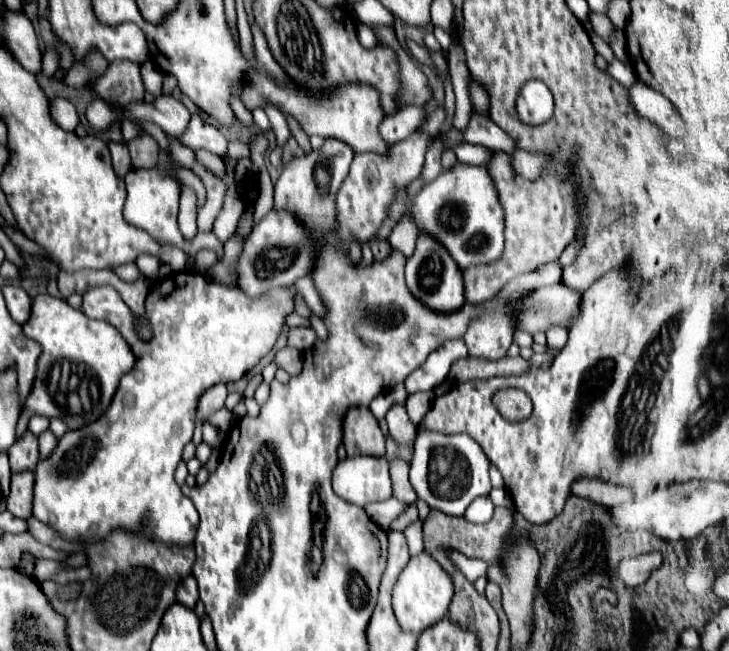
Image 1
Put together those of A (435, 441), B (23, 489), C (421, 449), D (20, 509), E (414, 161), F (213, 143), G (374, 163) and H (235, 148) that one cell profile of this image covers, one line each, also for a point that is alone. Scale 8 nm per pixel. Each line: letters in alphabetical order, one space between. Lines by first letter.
A C
B D
E G
F
H

